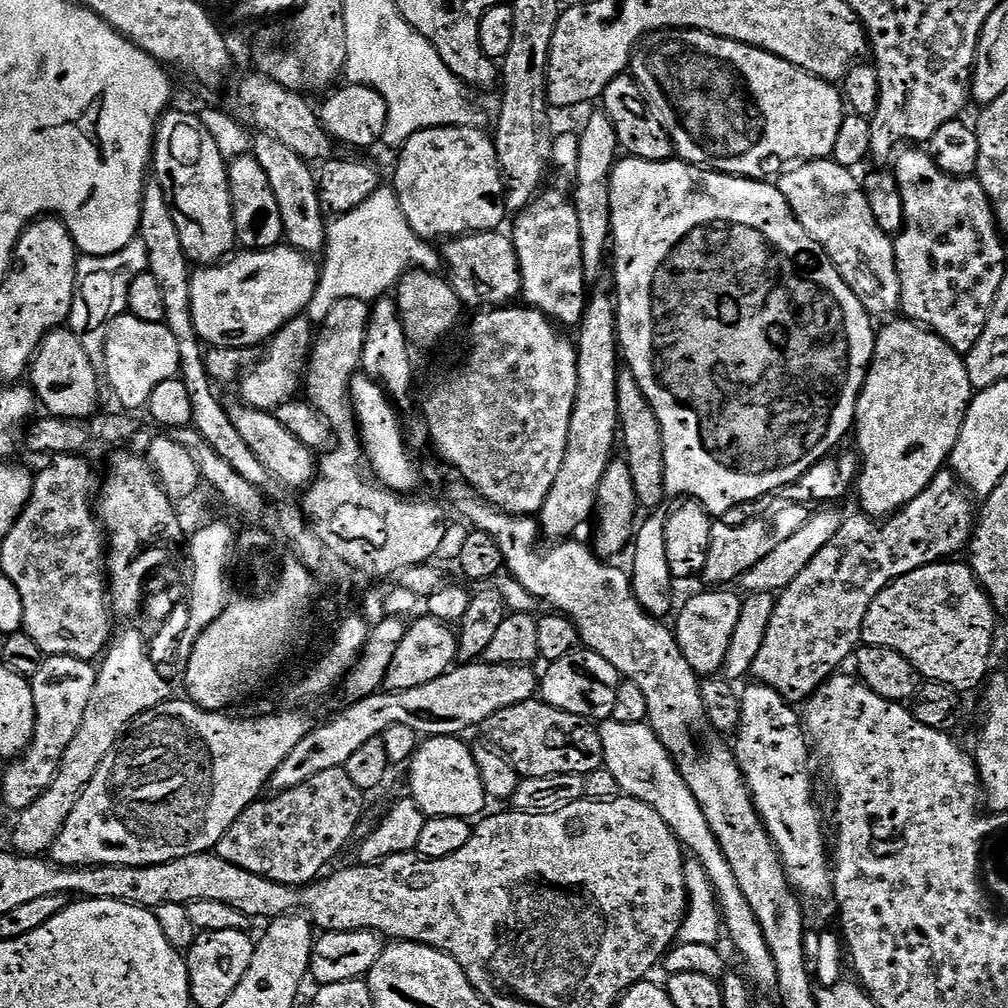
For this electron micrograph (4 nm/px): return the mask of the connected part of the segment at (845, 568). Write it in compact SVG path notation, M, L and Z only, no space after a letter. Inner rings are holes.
M941 470L936 477L930 482L928 488L922 490L922 494L918 494L918 498L914 498L904 508L901 508L895 516L884 519L876 519L863 514L855 514L843 521L838 530L838 534L834 534L834 538L830 538L830 542L826 542L826 546L822 546L822 550L818 550L818 554L814 554L814 558L810 558L810 566L806 566L806 570L802 570L802 574L798 574L798 578L794 578L794 582L790 582L788 588L783 589L779 593L778 599L775 601L773 616L769 620L768 629L765 632L765 640L761 644L756 657L753 660L751 675L755 677L759 683L764 684L767 688L774 689L782 699L788 701L789 704L796 706L801 702L807 701L808 697L837 671L836 668L844 659L851 657L855 653L858 645L861 643L860 627L866 618L866 610L870 606L870 602L874 602L874 598L888 584L893 584L898 578L902 578L906 574L910 574L914 570L918 570L923 564L939 564L945 558L952 558L955 552L963 553L968 547L968 541L972 539L974 525L978 519L977 513L972 512L973 501L970 499L967 491L961 490L962 485L951 471Z

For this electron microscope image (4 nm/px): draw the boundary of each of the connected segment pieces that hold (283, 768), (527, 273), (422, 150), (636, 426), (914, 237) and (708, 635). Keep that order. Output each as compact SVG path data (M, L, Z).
M461 663L459 666L450 667L438 678L434 678L434 682L426 682L426 686L418 686L414 690L402 690L401 692L381 690L372 696L351 701L345 712L340 712L333 718L332 724L324 724L321 728L313 727L306 734L306 738L302 738L302 742L298 742L298 746L294 746L290 754L286 754L286 758L271 778L271 787L274 786L273 789L276 792L285 792L294 786L302 786L302 782L314 778L314 774L322 774L322 770L343 768L346 762L350 762L358 746L370 742L370 738L375 736L383 737L384 731L392 724L410 726L410 730L414 730L420 738L460 736L467 728L472 728L475 724L476 727L483 725L484 721L496 714L498 710L533 699L538 692L538 676L532 671L531 667L522 664Z
M548 186L519 212L515 220L510 237L521 272L523 303L529 308L537 308L557 325L575 329L584 319L586 303L582 234L578 234L575 203L556 187Z
M480 126L427 128L410 137L398 155L395 193L409 225L422 239L436 242L439 236L453 238L501 227L506 209L496 142Z
M617 371L616 393L618 394L618 418L620 419L618 432L622 437L622 446L624 442L625 454L623 453L623 455L626 457L626 463L630 470L630 478L634 482L634 490L641 501L656 500L664 492L664 443L660 433L660 423L646 398L646 394L642 394L640 383L634 378L632 371Z
M912 146L904 151L895 157L894 167L904 207L904 229L894 240L896 270L900 276L899 307L907 319L931 328L955 352L967 354L978 338L982 338L982 330L1006 274L1004 248L1000 245L1002 233L996 226L986 192L976 179L972 176L951 176L938 170L927 151L919 147Z
M704 590L697 596L692 596L684 604L680 613L677 611L674 631L676 641L694 671L701 677L708 678L719 673L724 667L726 650L734 635L738 623L741 597L736 597L732 590Z

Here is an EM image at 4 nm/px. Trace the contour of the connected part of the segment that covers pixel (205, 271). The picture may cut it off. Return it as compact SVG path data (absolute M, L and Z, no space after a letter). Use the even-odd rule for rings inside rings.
M277 246L261 252L240 250L223 262L197 267L188 281L192 325L196 327L196 335L205 345L214 348L255 348L271 341L285 324L307 309L314 296L318 268L312 264L315 263L295 248Z

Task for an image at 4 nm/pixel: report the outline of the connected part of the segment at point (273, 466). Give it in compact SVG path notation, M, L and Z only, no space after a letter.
M236 402L233 408L227 409L227 414L234 430L238 430L242 442L246 442L254 458L258 458L258 462L262 462L262 466L270 470L273 481L277 485L285 484L288 488L307 489L316 475L317 463L313 449L304 445L294 434L290 434L271 411L263 408L249 408L243 402Z

